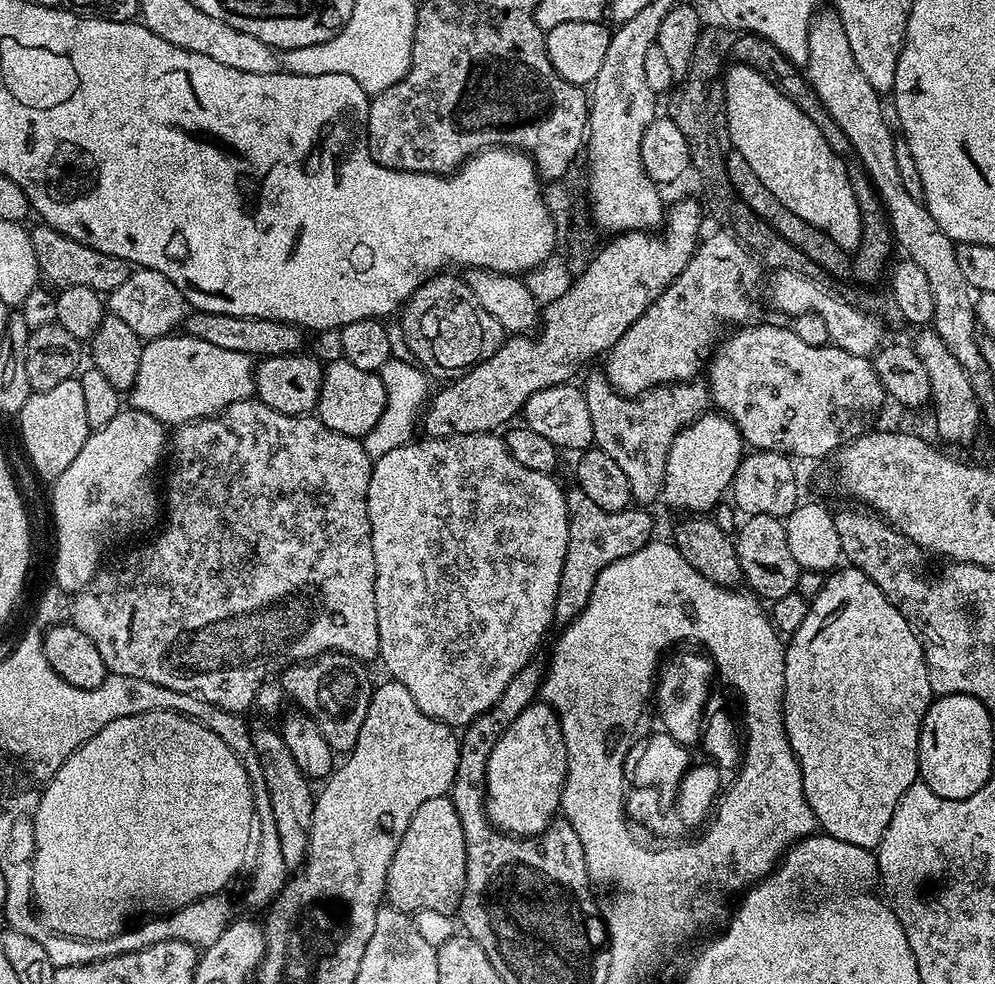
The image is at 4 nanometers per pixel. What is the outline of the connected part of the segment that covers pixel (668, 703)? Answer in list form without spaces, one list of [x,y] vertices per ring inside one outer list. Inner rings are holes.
[[[703,651],[676,652],[663,657],[658,668],[654,685],[654,708],[660,711],[663,731],[669,732],[676,741],[685,746],[691,746],[700,736],[706,724],[704,703],[708,700],[708,691],[712,688],[714,664]]]

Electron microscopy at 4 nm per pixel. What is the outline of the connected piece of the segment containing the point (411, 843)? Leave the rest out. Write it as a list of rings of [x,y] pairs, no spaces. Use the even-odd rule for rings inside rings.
[[[451,795],[430,798],[430,802],[422,802],[422,806],[418,806],[414,818],[410,818],[410,826],[406,826],[406,834],[402,834],[402,842],[398,842],[398,850],[394,850],[394,858],[390,858],[384,882],[387,903],[409,914],[422,910],[438,910],[438,914],[452,914],[459,909],[465,882],[466,838],[462,834],[462,822],[458,818],[458,810],[454,810]]]

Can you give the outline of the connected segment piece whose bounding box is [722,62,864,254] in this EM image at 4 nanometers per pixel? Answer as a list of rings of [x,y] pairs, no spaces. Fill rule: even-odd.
[[[736,62],[722,76],[724,113],[728,123],[727,143],[742,154],[746,162],[750,162],[750,170],[758,174],[758,182],[762,182],[762,186],[766,186],[766,190],[770,190],[770,194],[774,194],[774,198],[786,206],[786,210],[822,230],[843,252],[855,253],[864,238],[864,215],[860,212],[860,198],[854,180],[848,177],[848,168],[844,165],[845,157],[830,146],[819,123],[788,97],[791,95],[777,88],[759,67],[752,65],[751,68],[748,64],[751,63]]]

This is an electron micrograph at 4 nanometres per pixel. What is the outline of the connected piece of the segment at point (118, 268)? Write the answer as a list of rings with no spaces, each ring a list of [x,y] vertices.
[[[43,222],[37,223],[37,225],[36,229],[33,227],[29,231],[28,237],[30,238],[30,246],[34,246],[34,258],[40,267],[41,277],[45,281],[48,279],[49,282],[47,281],[47,283],[49,285],[57,284],[56,288],[60,290],[72,286],[86,286],[99,294],[107,294],[118,290],[118,286],[122,286],[122,282],[126,282],[130,265],[122,258],[114,258],[114,254],[102,254],[102,250],[94,250],[90,246],[86,246],[82,242],[54,230]]]

